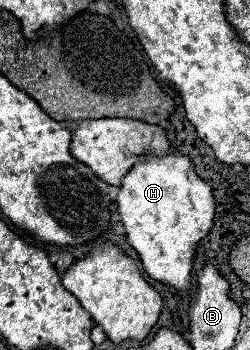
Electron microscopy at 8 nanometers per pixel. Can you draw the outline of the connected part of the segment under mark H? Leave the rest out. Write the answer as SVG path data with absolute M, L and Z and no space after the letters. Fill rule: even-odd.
M170 153L164 157L158 155L146 155L140 163L136 163L122 179L120 191L116 195L118 209L122 223L126 227L128 243L136 249L144 271L176 289L188 289L190 287L190 271L192 271L192 257L196 243L208 235L214 221L214 197L210 185L198 177L192 161L184 153Z

